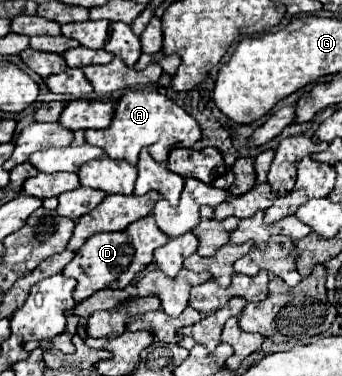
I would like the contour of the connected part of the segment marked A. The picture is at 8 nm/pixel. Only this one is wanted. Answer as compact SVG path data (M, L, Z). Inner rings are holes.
M128 89L122 95L122 99L116 105L116 113L110 127L86 131L86 143L100 147L108 157L124 159L130 165L136 165L142 147L148 147L150 155L158 163L164 163L174 147L192 147L196 141L200 141L200 137L202 131L198 123L174 101L170 101L164 95L140 89Z

